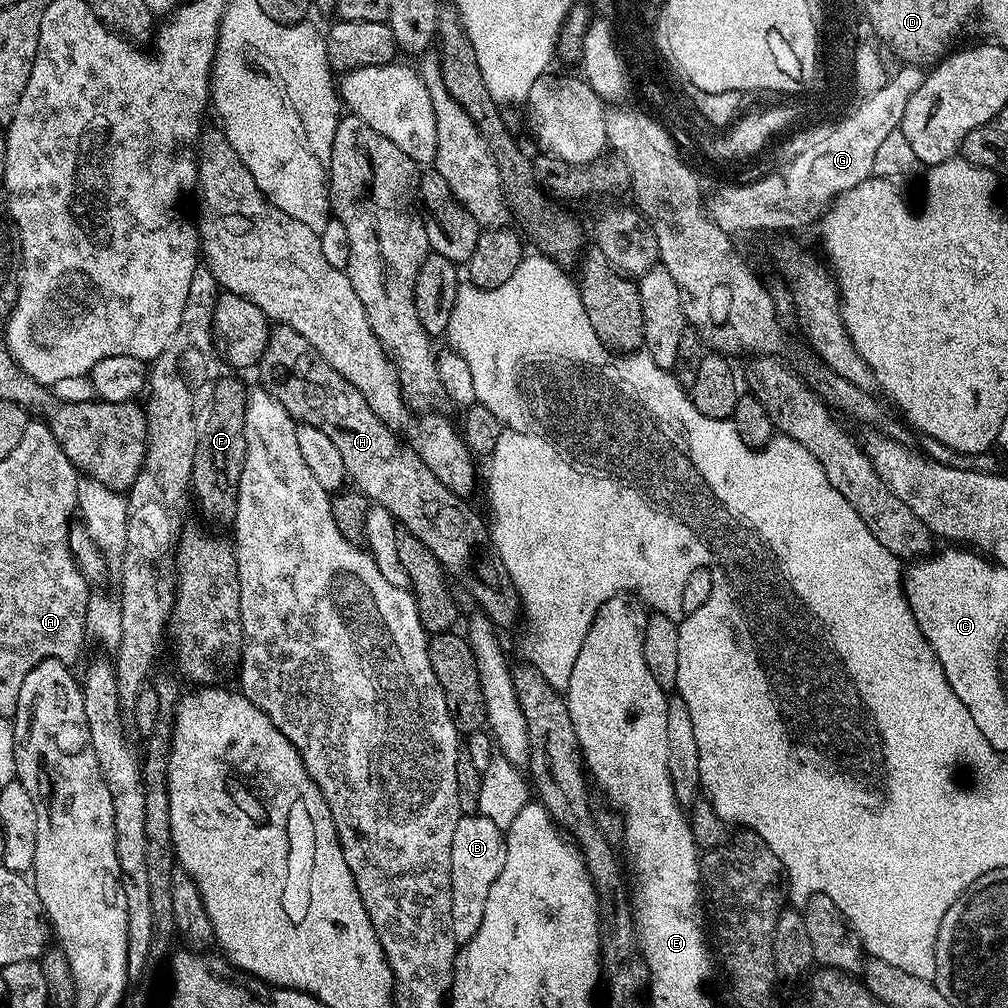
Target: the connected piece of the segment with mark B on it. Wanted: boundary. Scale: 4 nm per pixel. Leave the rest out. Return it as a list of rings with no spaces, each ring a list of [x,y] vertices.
[[[475,814],[461,815],[454,830],[454,846],[450,850],[450,882],[452,883],[452,905],[450,906],[450,926],[454,930],[454,938],[458,942],[467,942],[478,934],[478,926],[482,926],[482,914],[486,914],[486,898],[490,898],[490,888],[502,874],[502,866],[506,862],[505,833],[490,818]]]

